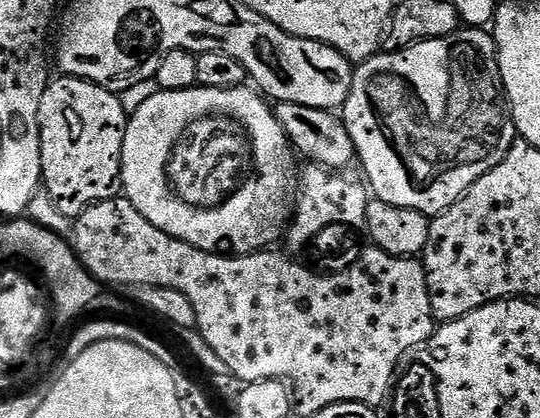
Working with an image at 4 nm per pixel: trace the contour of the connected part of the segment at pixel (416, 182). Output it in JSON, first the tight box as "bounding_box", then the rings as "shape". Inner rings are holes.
{"bounding_box":[341,28,517,216],"shape":[[[460,28],[444,38],[425,40],[390,52],[380,52],[374,54],[368,62],[358,63],[351,76],[347,103],[341,107],[341,117],[355,145],[358,165],[363,165],[363,170],[367,173],[365,182],[370,193],[385,204],[393,204],[397,208],[413,208],[428,216],[441,214],[454,202],[458,202],[475,181],[485,176],[485,172],[497,168],[497,164],[505,160],[505,156],[511,151],[511,145],[517,140],[515,121],[511,118],[507,95],[503,93],[503,77],[499,71],[499,50],[495,47],[494,37],[483,28]]]}

